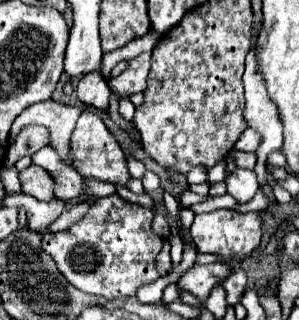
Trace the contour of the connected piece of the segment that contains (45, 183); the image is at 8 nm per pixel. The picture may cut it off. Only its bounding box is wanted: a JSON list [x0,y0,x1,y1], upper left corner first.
[19,164,55,202]

